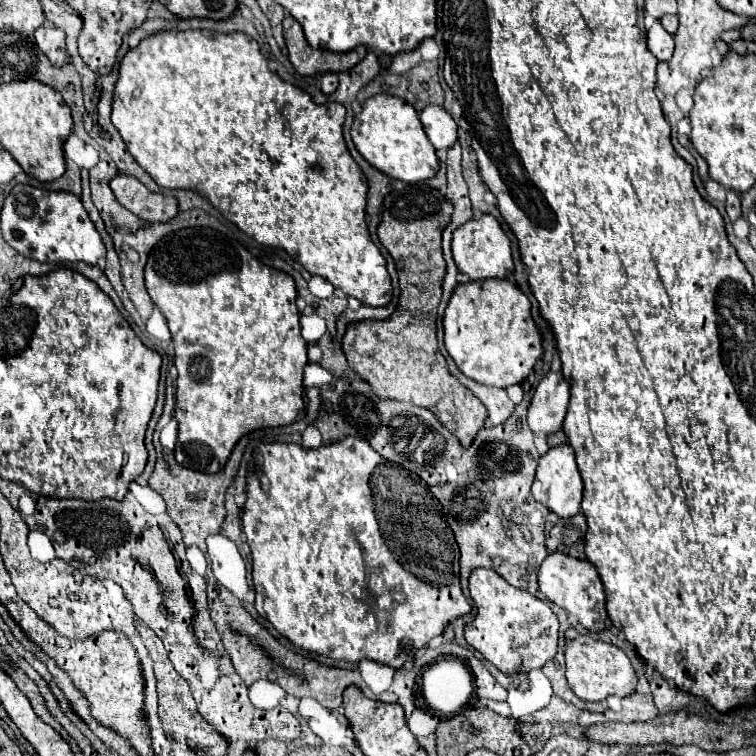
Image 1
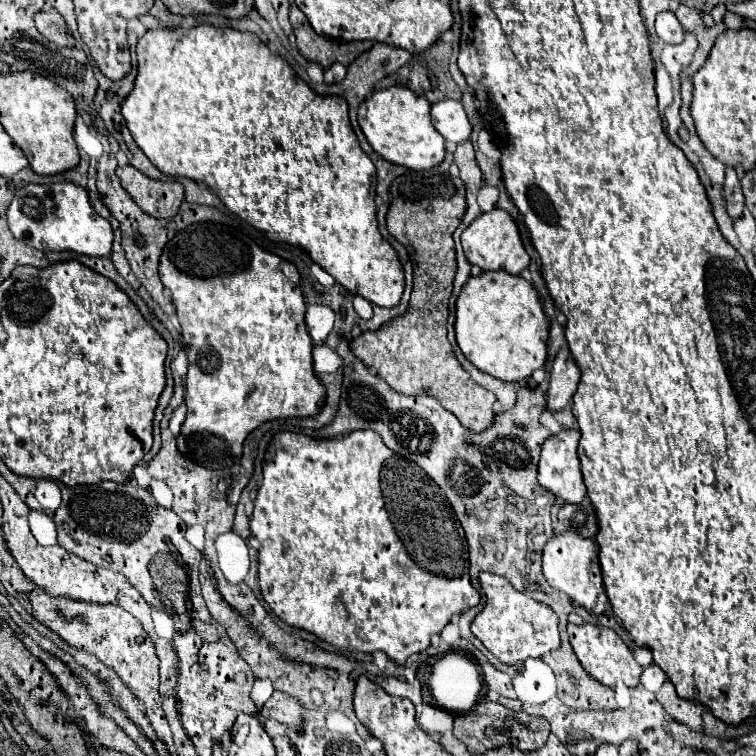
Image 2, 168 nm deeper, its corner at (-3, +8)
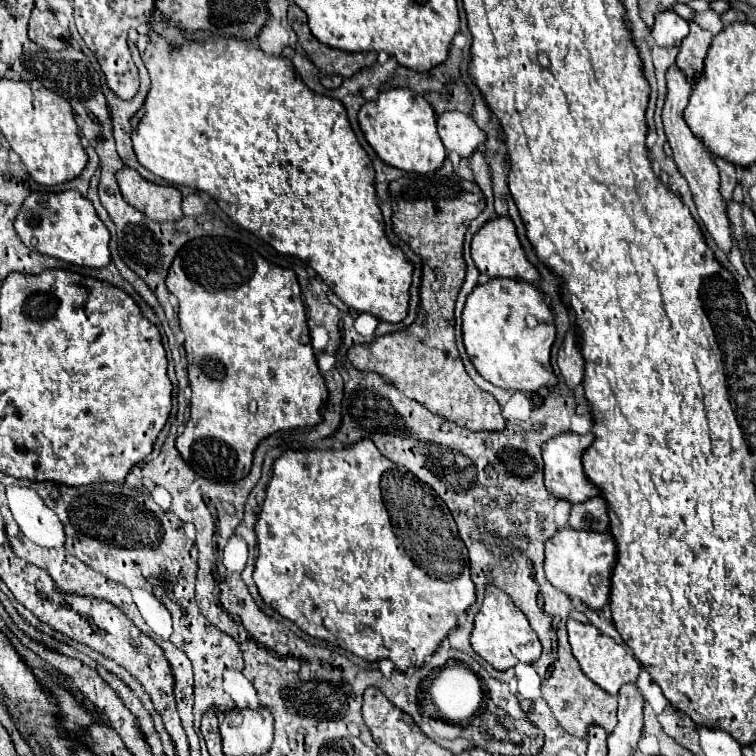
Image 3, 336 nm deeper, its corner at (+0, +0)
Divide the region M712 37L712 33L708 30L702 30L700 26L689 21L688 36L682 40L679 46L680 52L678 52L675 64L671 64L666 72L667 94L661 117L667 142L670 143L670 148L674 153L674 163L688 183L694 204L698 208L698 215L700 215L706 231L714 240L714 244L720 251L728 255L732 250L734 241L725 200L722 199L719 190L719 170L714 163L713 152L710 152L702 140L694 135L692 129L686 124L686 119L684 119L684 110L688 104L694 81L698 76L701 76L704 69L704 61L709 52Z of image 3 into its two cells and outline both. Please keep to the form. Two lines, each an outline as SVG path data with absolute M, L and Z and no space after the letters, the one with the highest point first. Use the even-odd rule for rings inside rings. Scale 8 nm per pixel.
M689 21L689 33L679 46L680 52L675 63L691 82L702 74L712 37L708 30L702 30L700 26Z
M671 64L666 72L667 94L662 107L661 117L663 122L664 133L670 148L674 153L673 159L678 171L681 172L683 178L692 193L694 204L698 208L698 215L706 227L706 231L714 240L714 244L720 251L728 255L733 247L733 235L730 229L725 200L722 199L720 193L719 170L713 159L713 152L710 152L706 145L698 136L694 135L692 129L686 124L684 119L684 110L688 104L690 94L693 89L694 82L687 79L687 76L678 67Z

